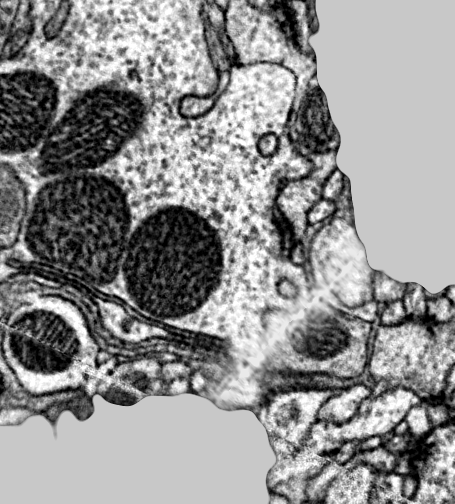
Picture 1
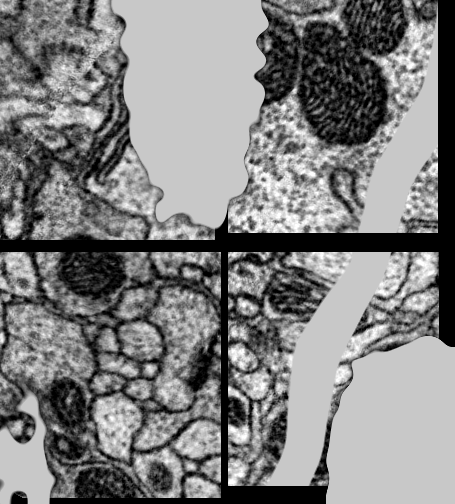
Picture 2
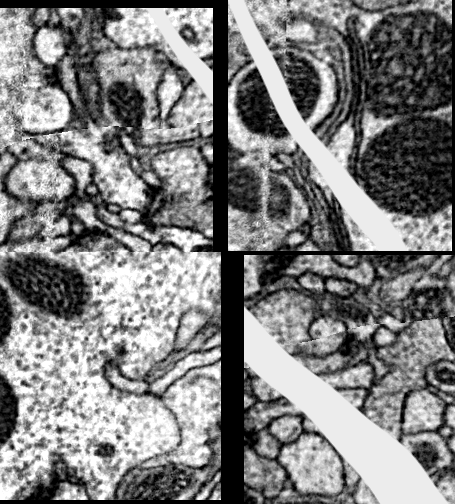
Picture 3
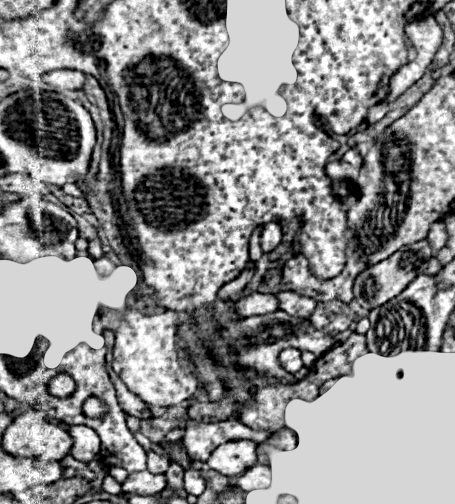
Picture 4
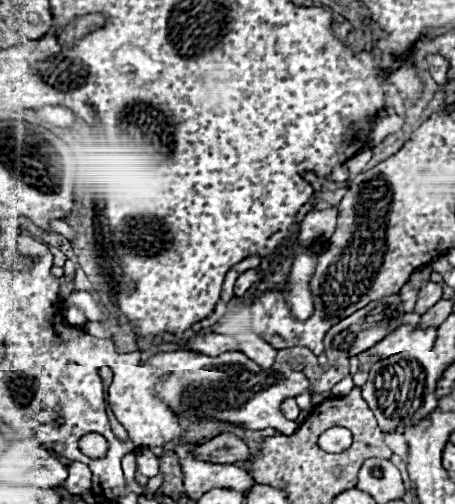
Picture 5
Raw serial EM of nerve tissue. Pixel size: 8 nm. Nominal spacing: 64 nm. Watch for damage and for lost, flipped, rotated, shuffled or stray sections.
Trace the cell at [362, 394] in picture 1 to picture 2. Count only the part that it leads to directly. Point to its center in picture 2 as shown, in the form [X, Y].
[14, 272]

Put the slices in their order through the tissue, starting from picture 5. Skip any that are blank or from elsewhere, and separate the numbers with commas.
5, 4, 3, 1, 2

